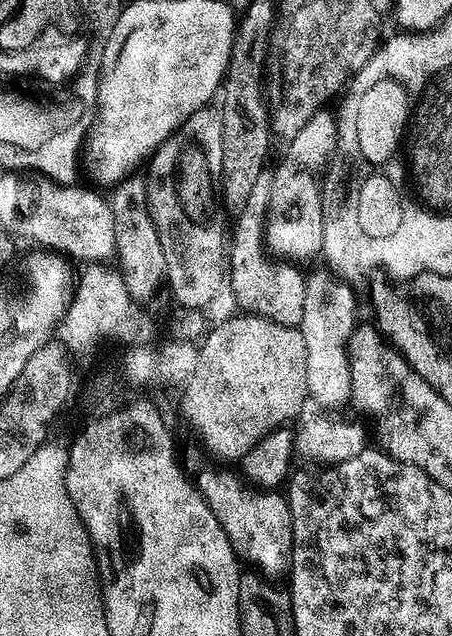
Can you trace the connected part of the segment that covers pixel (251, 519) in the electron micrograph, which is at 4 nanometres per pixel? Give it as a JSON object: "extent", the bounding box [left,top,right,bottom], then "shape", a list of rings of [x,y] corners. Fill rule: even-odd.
{"extent":[195,468,293,579],"shape":[[[217,468],[221,469],[207,469],[195,479],[198,493],[219,519],[231,547],[246,566],[269,579],[276,579],[280,573],[282,576],[293,556],[293,516],[288,500],[282,494],[280,497],[280,492],[250,487],[236,472],[228,473],[228,468]]]}

